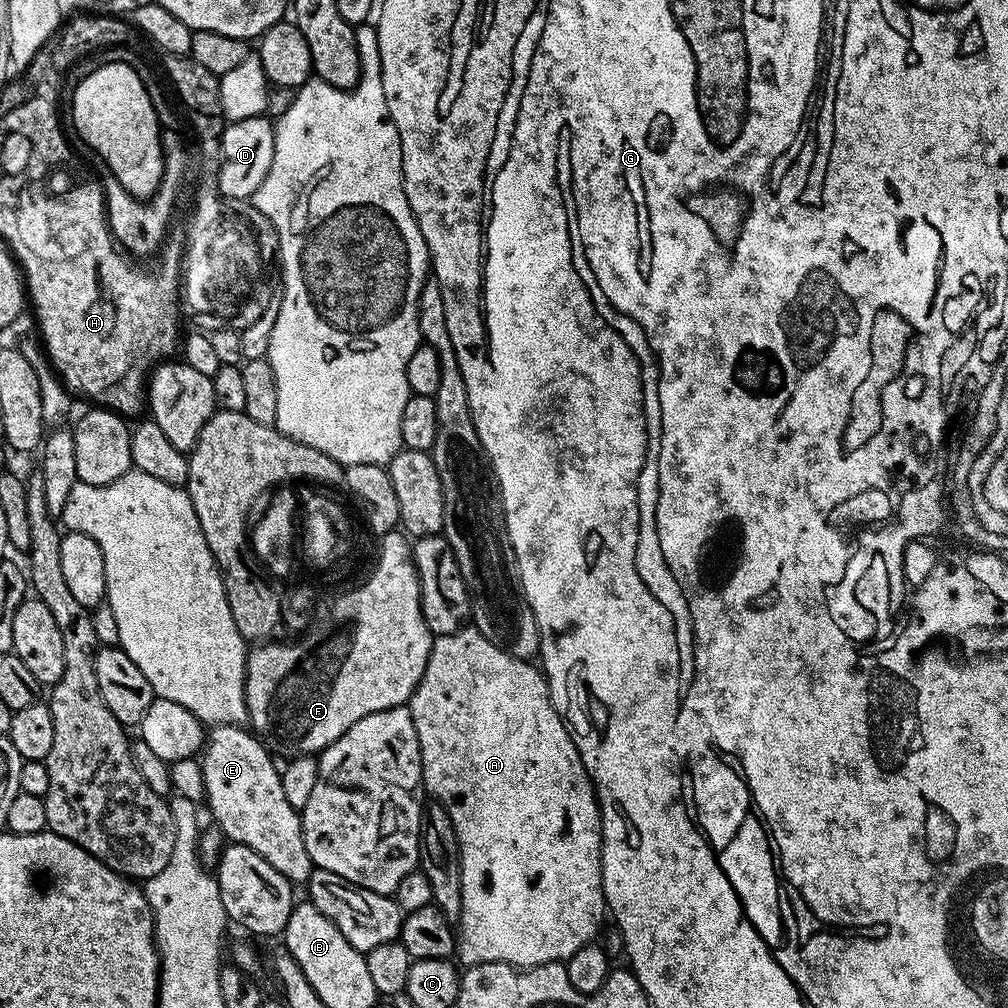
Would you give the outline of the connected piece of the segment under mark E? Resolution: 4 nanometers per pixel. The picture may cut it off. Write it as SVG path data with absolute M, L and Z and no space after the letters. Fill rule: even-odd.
M234 724L215 725L207 733L206 747L202 752L206 805L208 804L209 810L212 811L217 826L229 836L227 839L231 843L250 846L250 850L262 854L262 858L266 858L266 862L270 862L270 866L274 866L278 874L291 880L293 885L304 886L308 883L314 865L306 851L300 812L294 806L290 806L290 802L286 802L286 794L280 781L281 769L278 764L276 768L271 755L273 756L273 753L264 741L253 735L247 727Z

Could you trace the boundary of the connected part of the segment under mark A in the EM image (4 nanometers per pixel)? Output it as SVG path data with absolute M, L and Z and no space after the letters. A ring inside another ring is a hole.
M465 626L459 632L454 634L446 634L445 636L435 637L432 641L432 649L430 650L430 658L426 662L426 670L422 674L422 678L418 682L418 686L412 691L412 699L410 707L412 717L414 718L414 730L418 734L418 742L420 743L420 761L424 767L424 779L422 788L425 793L432 795L433 801L439 802L446 810L446 814L450 814L450 822L454 822L454 830L458 834L458 846L460 847L460 865L462 866L462 910L458 921L458 956L465 961L465 965L485 964L486 962L498 962L499 964L511 964L513 968L526 969L537 968L544 963L566 962L574 954L574 950L578 950L584 944L593 943L597 939L596 931L600 928L604 916L606 920L606 905L604 902L604 879L602 878L602 862L600 861L600 846L602 837L600 834L600 806L596 803L596 792L592 789L592 779L586 774L586 766L582 766L582 758L578 754L578 750L572 741L572 733L569 725L566 723L565 717L556 713L556 708L552 705L552 700L548 697L550 685L541 669L535 663L527 660L519 660L510 654L506 654L506 650L498 650L498 646L494 646L494 642L490 642L481 632L476 631L475 627Z

